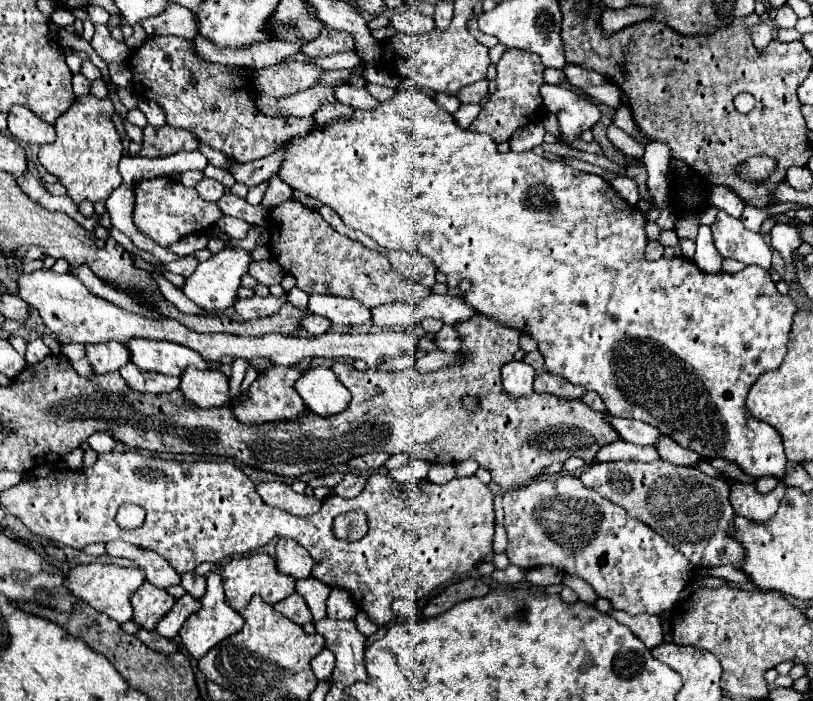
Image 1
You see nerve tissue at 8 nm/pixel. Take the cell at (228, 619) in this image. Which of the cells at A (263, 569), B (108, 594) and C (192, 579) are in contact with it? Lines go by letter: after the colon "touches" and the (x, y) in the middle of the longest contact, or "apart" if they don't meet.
A: touches (224, 591)
B: apart
C: touches (206, 587)

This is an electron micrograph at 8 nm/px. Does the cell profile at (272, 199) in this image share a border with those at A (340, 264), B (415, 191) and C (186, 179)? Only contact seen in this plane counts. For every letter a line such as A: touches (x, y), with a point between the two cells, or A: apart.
A: touches (279, 204)
B: touches (285, 182)
C: apart

